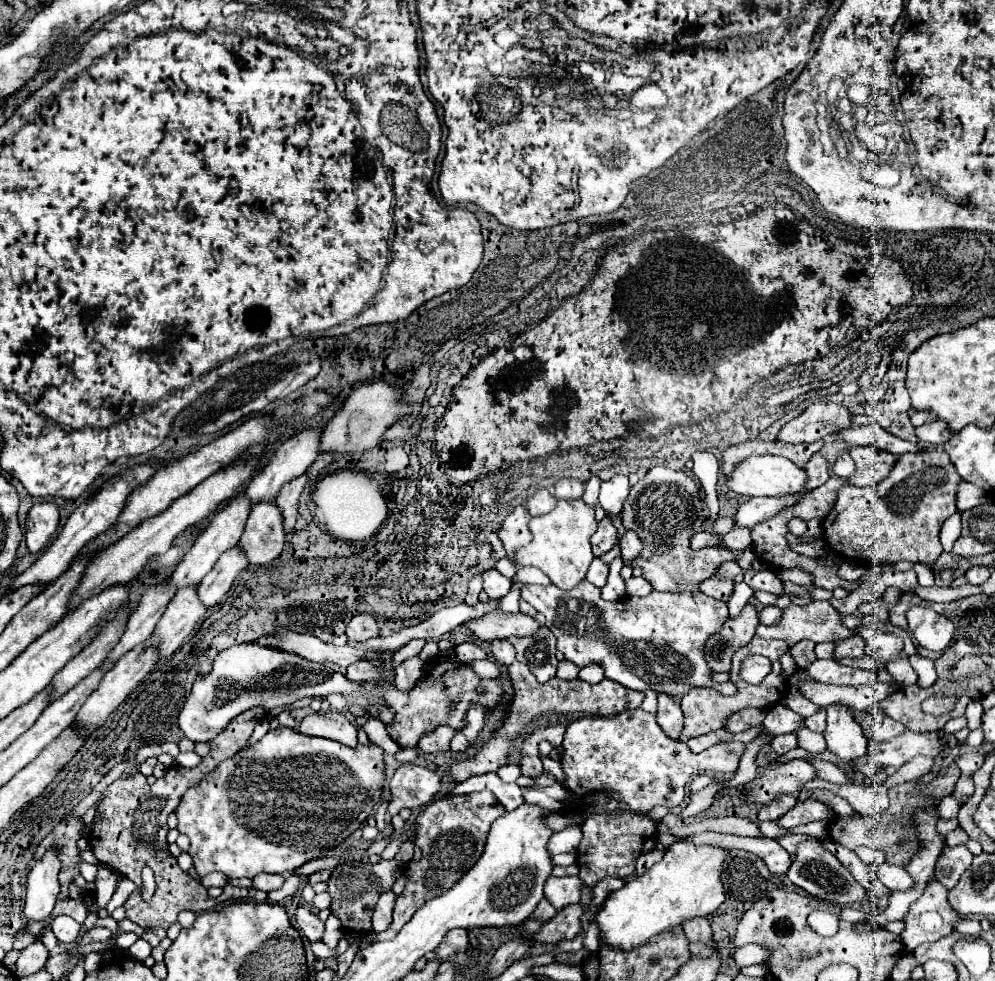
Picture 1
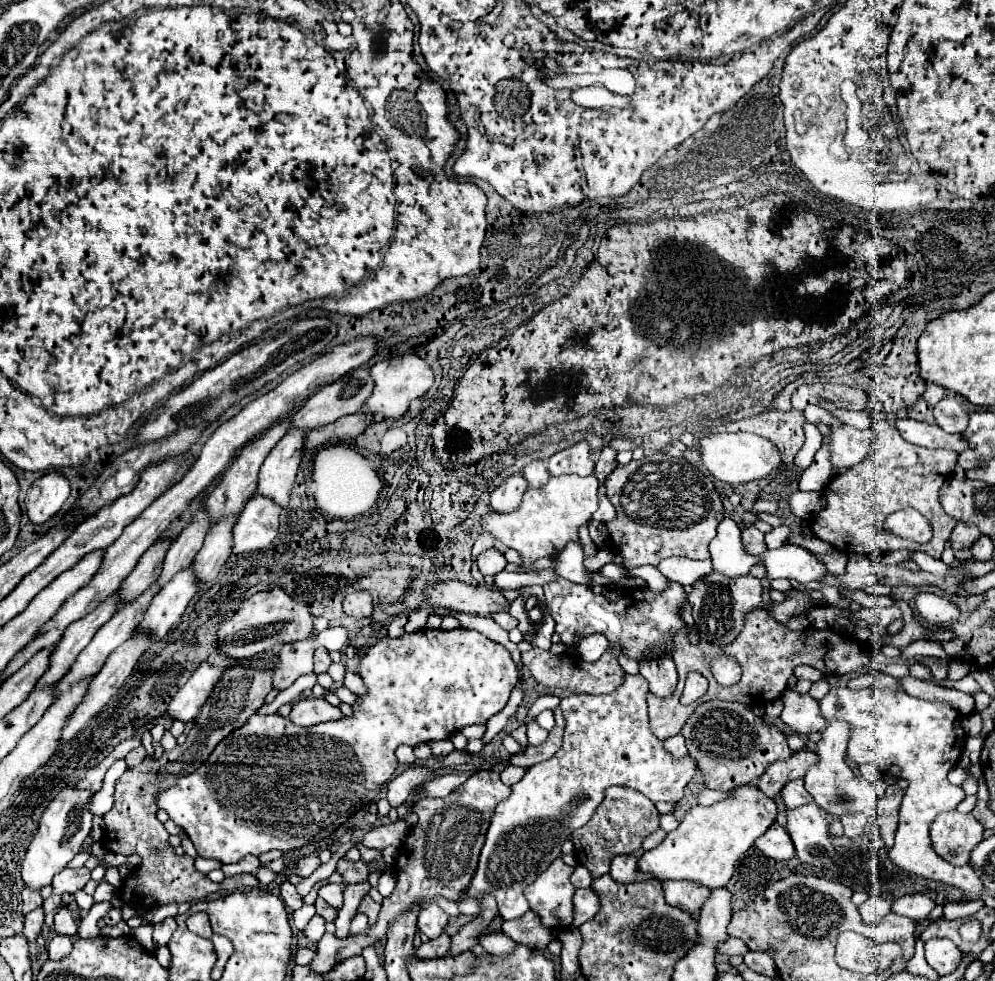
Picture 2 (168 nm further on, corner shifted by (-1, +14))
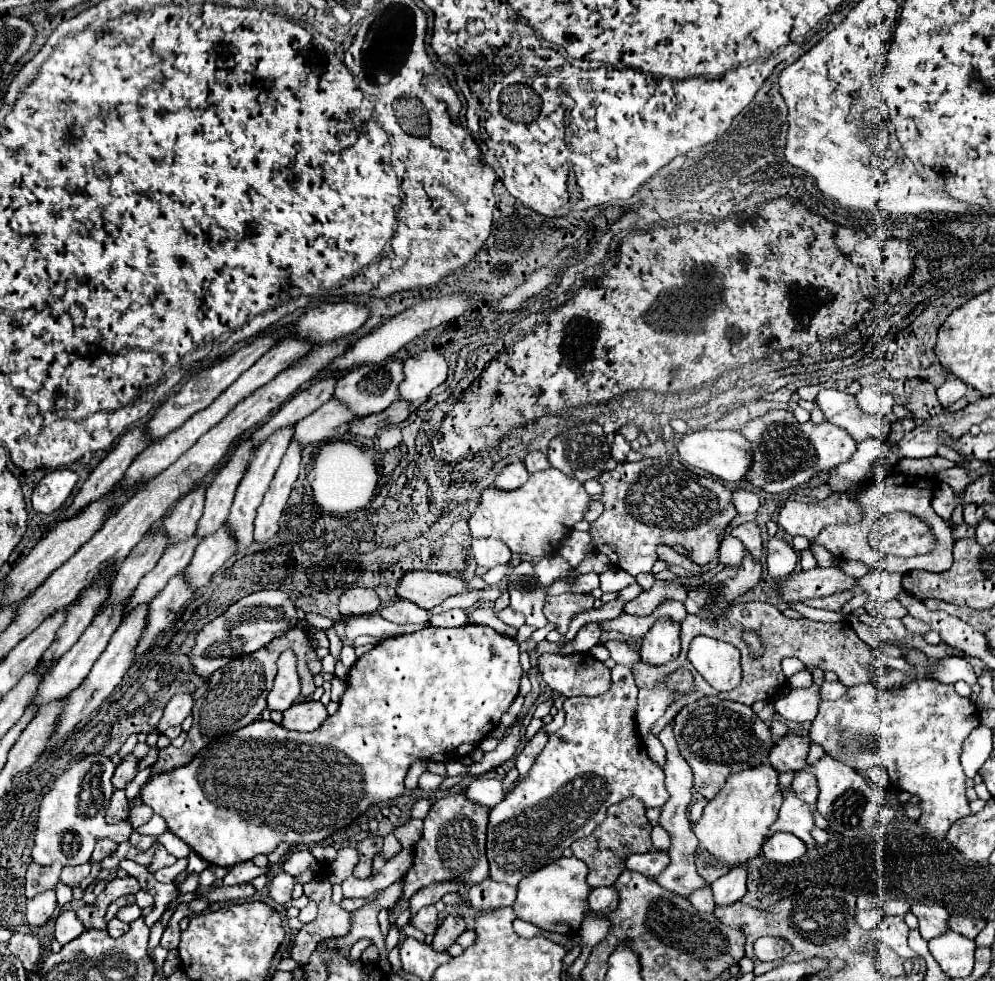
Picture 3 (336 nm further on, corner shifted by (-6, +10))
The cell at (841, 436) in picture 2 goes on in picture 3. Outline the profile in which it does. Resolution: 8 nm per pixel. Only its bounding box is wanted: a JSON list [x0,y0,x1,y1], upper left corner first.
[742,411,856,493]

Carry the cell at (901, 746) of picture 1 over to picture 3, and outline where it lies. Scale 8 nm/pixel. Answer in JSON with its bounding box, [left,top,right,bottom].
[810,679,978,843]

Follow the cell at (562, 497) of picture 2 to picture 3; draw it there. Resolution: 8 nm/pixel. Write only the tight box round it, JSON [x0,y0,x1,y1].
[470,467,592,561]

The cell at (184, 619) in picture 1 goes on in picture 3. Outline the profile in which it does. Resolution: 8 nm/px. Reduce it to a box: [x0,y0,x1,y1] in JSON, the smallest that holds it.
[226,429,292,553]

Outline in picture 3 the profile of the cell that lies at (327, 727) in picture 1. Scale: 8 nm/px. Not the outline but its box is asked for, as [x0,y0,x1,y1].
[282,701,328,731]

